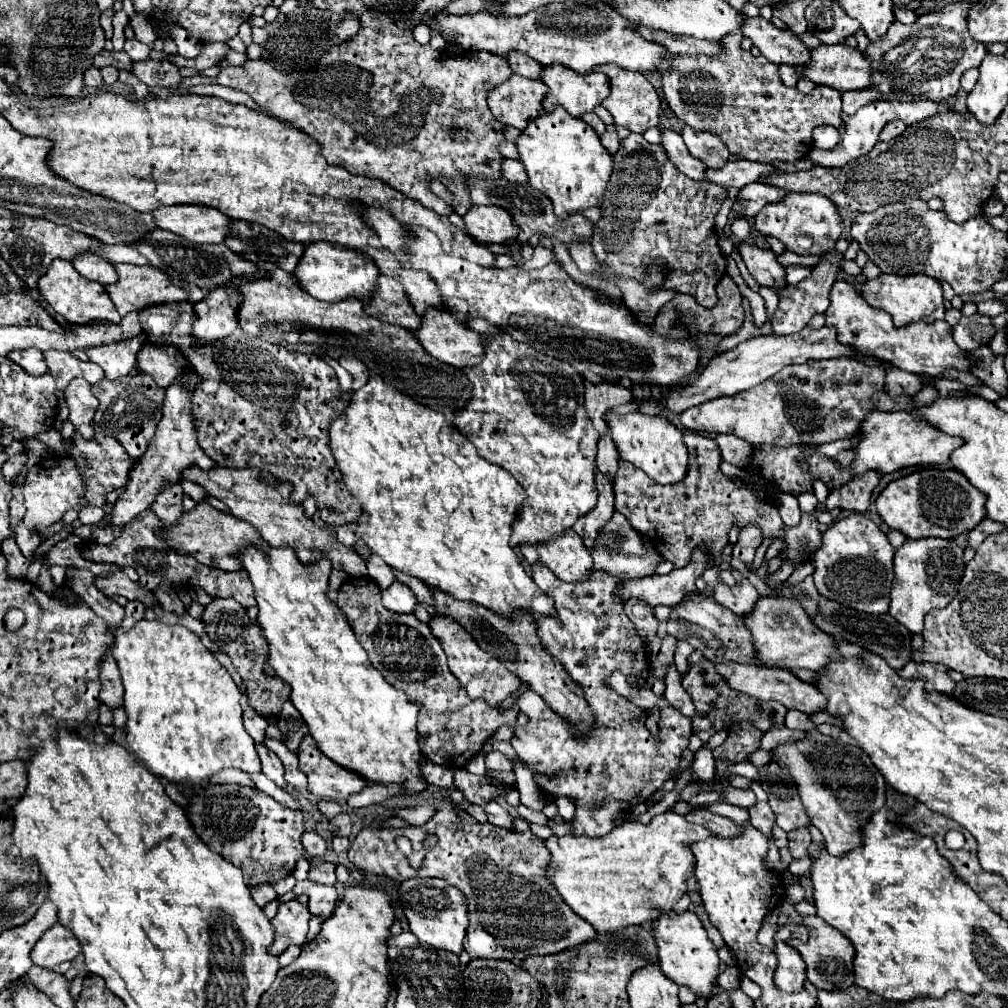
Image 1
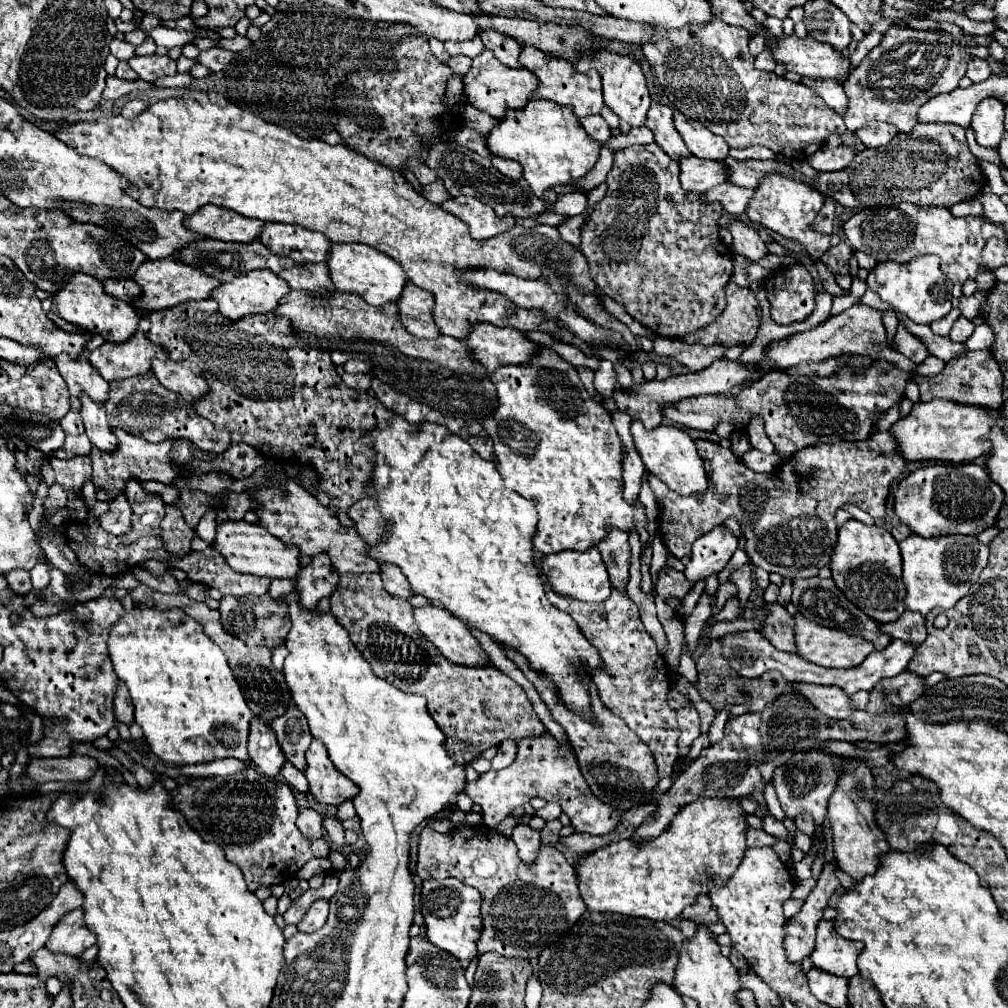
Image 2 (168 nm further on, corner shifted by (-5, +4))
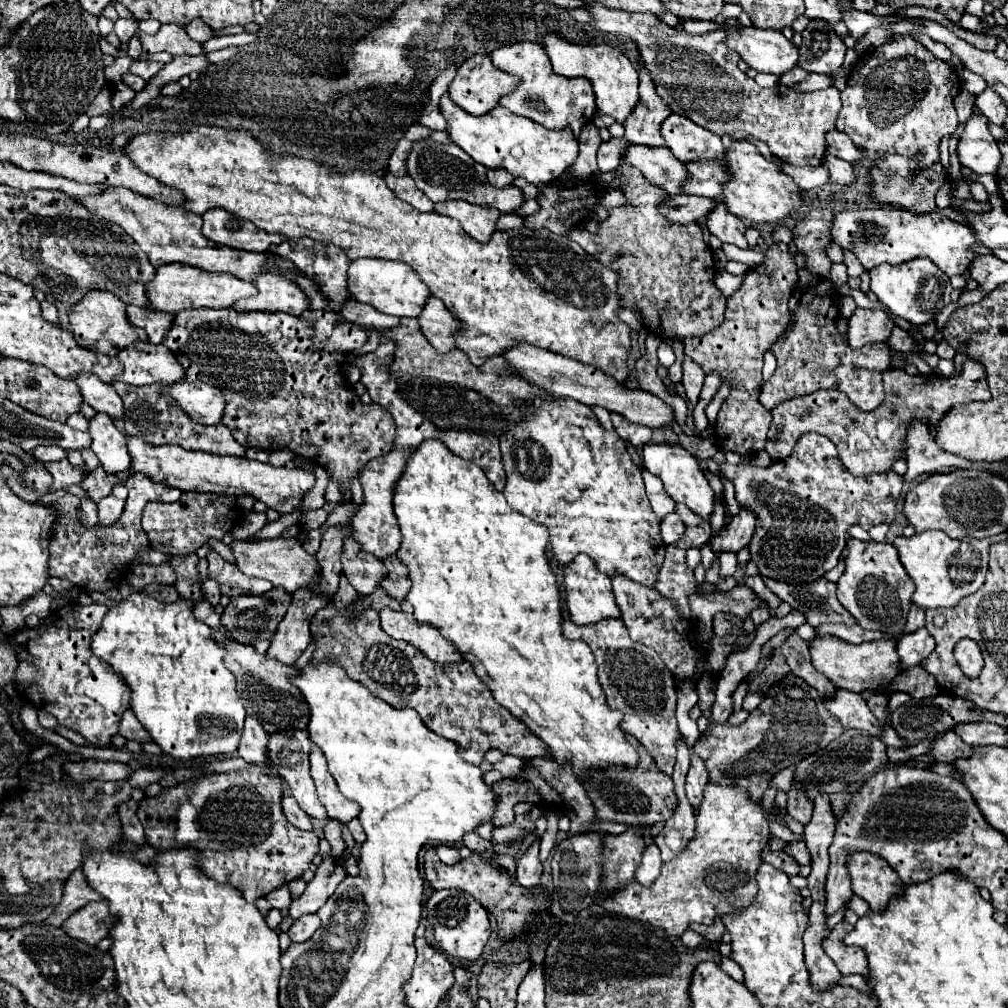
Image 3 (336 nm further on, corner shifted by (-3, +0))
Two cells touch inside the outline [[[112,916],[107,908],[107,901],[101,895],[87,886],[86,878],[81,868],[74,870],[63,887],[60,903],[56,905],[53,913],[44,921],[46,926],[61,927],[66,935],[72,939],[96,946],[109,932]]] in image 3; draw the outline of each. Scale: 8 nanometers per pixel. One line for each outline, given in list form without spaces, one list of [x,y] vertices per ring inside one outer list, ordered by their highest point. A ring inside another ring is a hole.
[[[81,868],[74,870],[63,887],[60,903],[53,913],[44,921],[46,926],[61,927],[65,919],[85,907],[88,903],[103,900],[101,895],[87,886],[86,878]]]
[[[99,900],[75,911],[65,919],[61,928],[72,939],[96,946],[100,940],[106,938],[111,922],[112,916],[107,908],[107,901]]]

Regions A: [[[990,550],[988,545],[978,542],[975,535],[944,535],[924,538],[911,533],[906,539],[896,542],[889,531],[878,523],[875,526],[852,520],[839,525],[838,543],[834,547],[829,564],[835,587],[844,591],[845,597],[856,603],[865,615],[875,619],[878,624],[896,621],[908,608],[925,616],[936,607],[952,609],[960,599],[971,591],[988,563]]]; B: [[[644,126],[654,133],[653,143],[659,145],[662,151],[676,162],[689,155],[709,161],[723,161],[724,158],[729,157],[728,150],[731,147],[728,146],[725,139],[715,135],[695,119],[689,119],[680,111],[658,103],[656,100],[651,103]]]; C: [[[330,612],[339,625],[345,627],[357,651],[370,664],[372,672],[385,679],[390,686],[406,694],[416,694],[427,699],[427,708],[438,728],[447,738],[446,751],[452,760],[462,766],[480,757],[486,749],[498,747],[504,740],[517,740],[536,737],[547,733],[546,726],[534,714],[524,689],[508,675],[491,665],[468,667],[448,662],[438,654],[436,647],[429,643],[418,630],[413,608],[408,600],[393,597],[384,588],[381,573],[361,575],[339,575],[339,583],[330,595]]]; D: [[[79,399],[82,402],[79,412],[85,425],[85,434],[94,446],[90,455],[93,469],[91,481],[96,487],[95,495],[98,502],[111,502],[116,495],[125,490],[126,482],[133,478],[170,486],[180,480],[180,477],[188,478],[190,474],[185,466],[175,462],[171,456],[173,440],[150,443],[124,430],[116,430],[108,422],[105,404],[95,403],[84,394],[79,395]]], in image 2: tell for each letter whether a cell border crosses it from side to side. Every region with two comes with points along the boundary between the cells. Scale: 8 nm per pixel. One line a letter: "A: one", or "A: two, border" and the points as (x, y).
A: two, border (899, 542), (902, 560), (902, 579), (906, 590), (903, 602), (907, 607)
B: two, border (674, 109), (672, 111), (673, 126), (690, 154)
C: one
D: two, border (116, 430), (118, 443), (115, 450), (105, 451), (94, 447)

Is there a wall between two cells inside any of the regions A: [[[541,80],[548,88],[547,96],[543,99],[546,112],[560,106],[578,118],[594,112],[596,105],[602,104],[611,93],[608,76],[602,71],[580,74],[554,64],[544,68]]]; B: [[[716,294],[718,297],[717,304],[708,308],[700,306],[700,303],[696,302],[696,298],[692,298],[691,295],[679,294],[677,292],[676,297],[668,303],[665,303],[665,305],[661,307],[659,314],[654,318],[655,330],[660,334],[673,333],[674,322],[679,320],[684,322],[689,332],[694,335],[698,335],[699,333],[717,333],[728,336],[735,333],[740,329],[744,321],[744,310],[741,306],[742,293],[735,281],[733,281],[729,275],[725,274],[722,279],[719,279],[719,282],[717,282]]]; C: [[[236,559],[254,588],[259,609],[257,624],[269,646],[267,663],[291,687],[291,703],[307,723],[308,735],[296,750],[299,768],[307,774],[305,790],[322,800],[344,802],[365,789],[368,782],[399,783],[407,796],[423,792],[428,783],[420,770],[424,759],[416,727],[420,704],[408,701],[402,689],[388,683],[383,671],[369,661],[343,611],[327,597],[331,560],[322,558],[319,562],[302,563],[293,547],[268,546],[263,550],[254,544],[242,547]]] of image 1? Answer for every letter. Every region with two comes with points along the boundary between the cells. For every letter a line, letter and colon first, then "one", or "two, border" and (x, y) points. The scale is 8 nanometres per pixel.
A: one
B: one
C: two, border (308, 734), (314, 740), (315, 745), (328, 758), (346, 769), (354, 770), (368, 781)

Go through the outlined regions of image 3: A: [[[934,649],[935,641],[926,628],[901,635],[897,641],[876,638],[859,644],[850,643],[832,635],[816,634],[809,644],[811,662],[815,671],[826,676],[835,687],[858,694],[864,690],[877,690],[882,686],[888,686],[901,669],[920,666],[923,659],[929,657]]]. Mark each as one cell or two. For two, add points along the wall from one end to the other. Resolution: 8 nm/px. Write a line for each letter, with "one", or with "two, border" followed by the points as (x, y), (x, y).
A: two, border (897, 641), (898, 665), (901, 668)

